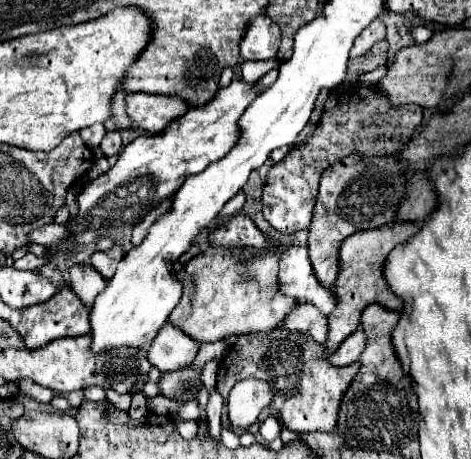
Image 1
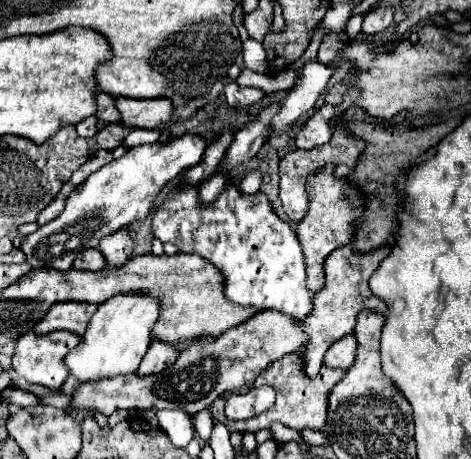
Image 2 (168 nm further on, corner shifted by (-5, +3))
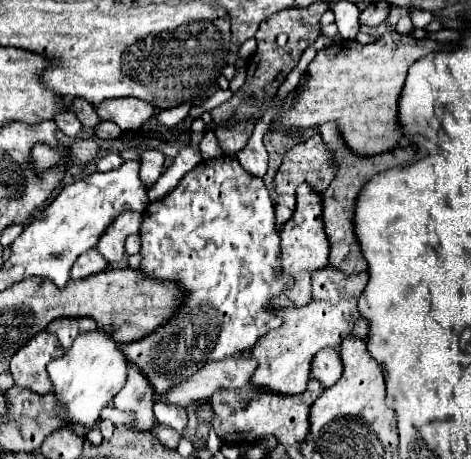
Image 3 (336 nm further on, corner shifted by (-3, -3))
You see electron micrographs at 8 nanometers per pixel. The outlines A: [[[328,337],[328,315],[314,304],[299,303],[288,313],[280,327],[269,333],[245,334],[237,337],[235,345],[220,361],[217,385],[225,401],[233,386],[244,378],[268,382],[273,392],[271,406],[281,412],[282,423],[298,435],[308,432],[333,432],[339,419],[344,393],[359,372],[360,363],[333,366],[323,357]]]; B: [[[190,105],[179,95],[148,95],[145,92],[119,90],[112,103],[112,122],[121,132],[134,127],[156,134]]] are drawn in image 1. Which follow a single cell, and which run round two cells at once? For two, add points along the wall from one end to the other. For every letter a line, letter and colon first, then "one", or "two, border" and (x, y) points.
A: two, border (280, 327), (282, 326), (286, 330), (302, 331), (323, 345)
B: two, border (127, 92), (125, 97), (126, 112), (134, 126)

